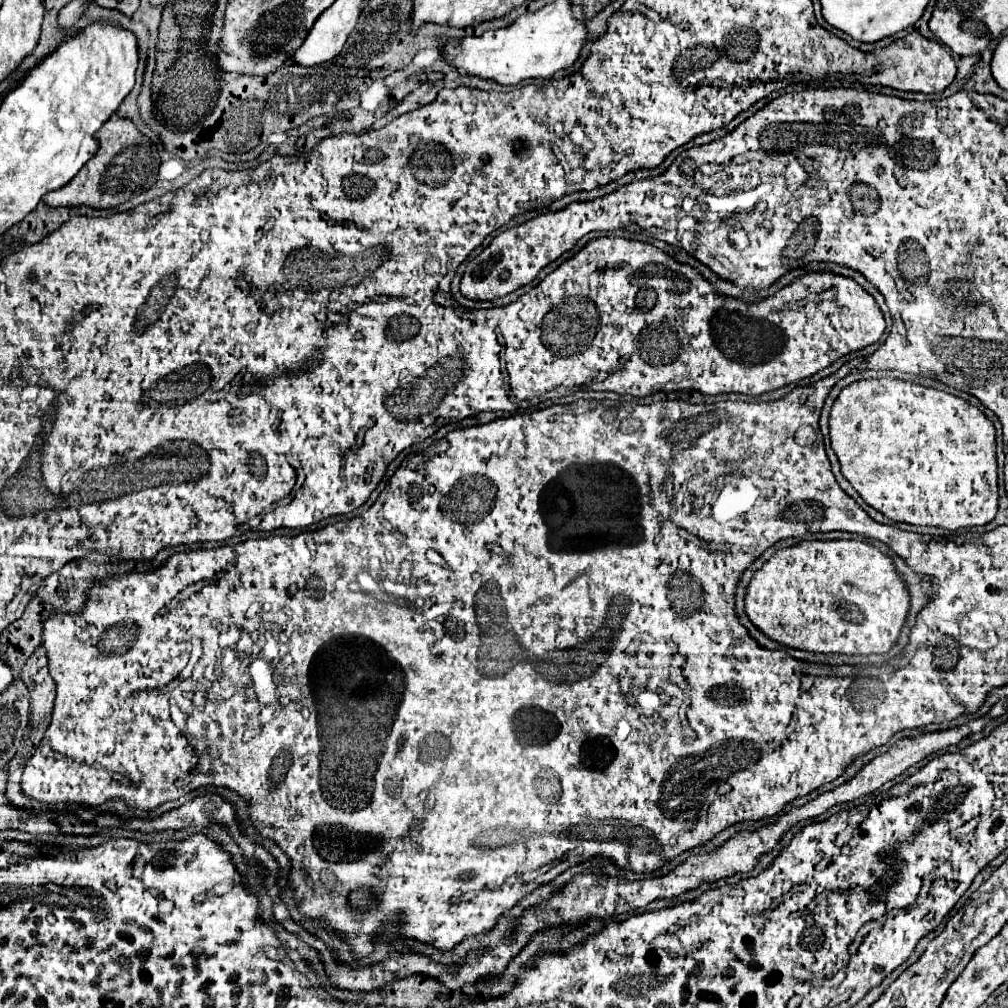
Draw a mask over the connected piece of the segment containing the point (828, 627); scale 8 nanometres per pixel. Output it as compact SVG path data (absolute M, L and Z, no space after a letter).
M802 541L794 547L780 549L776 555L772 555L762 565L760 571L754 573L752 583L748 585L748 591L746 591L746 613L756 627L760 627L770 639L776 639L782 645L798 647L798 649L806 649L806 651L814 651L814 653L846 653L846 655L886 653L900 635L900 627L904 625L906 611L908 611L908 591L904 587L904 581L892 567L892 561L882 551L878 551L874 545L868 545L862 541Z

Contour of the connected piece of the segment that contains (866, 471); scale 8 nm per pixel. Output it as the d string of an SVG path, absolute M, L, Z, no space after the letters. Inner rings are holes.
M888 377L856 381L856 383L848 385L834 401L834 407L830 411L830 441L832 441L834 453L838 455L838 461L842 465L842 475L850 481L850 485L860 493L860 497L868 505L872 505L876 511L890 517L892 521L912 523L912 525L936 525L936 527L944 527L944 529L960 529L960 527L986 525L996 517L996 511L998 511L998 477L996 477L998 465L996 465L994 425L978 407L966 403L964 399L960 399L956 395L950 395L950 393L938 391L938 389L928 389L928 387L922 387L916 383L908 383L908 381L888 379ZM914 437L924 437L924 439L922 439L922 443L914 445ZM972 437L980 437L980 445Z

